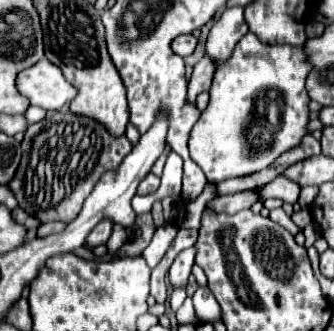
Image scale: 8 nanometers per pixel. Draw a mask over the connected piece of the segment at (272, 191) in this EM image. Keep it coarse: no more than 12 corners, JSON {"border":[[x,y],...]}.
{"border":[[281,176],[259,188],[259,202],[281,198],[295,204],[299,184]]}

